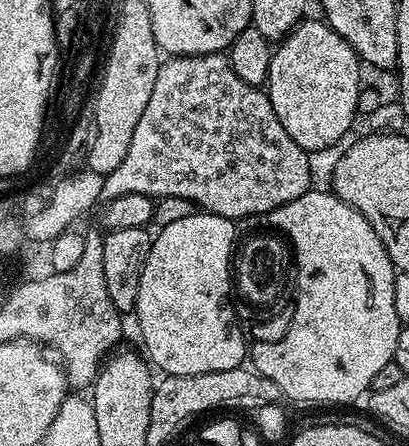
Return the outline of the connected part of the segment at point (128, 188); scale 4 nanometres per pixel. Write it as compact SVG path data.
M225 53L197 54L195 58L170 56L159 65L156 72L156 84L152 87L152 97L148 100L148 108L144 108L144 116L140 116L140 121L136 123L136 133L132 136L132 144L128 144L128 153L125 154L120 168L116 168L116 172L104 177L102 197L106 200L129 194L143 194L155 200L164 197L183 197L184 200L193 202L195 207L201 208L203 211L219 214L231 220L258 218L259 216L269 216L276 208L296 200L311 189L309 160L310 154L302 150L300 144L296 144L296 140L292 140L292 136L288 136L288 132L284 132L284 124L280 124L280 120L276 120L276 112L272 112L272 104L265 89L244 84L244 80L240 80L240 76L236 76L236 72L230 66L229 57Z

